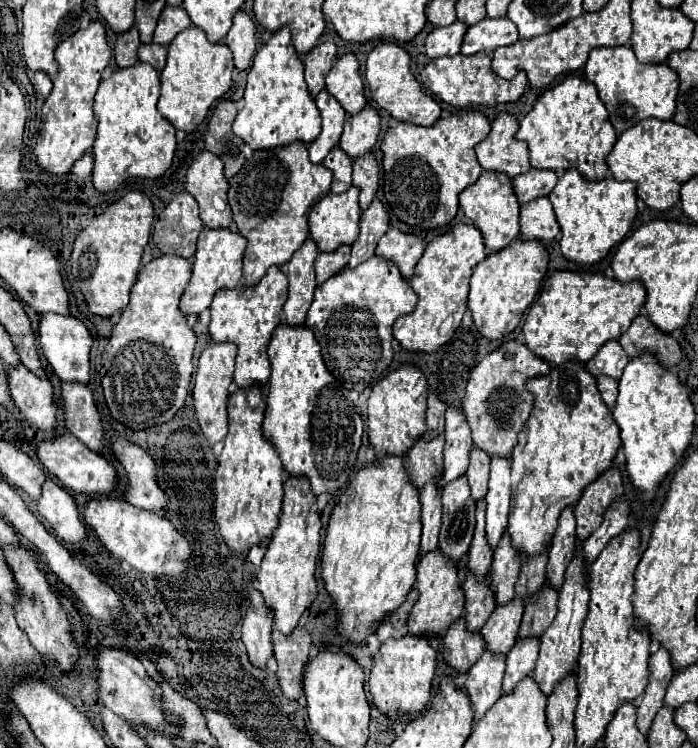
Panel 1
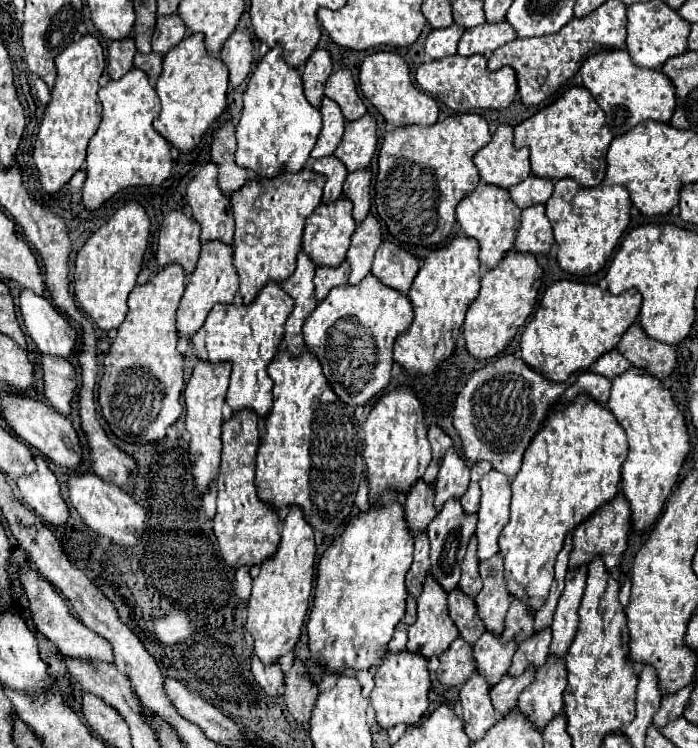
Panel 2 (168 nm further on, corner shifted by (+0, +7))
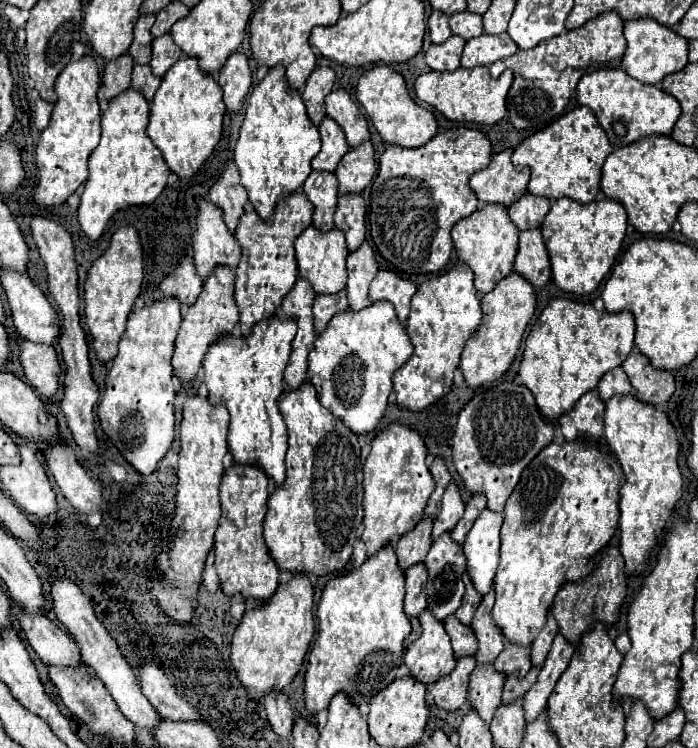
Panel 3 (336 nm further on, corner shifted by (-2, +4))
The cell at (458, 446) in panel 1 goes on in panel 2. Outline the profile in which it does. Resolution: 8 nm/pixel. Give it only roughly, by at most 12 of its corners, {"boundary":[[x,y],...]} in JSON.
{"boundary":[[452,446],[440,466],[434,506],[462,498],[470,468]]}

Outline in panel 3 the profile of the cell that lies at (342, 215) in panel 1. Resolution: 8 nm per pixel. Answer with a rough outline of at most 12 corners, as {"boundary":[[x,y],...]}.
{"boundary":[[310,225],[296,239],[300,277],[318,295],[348,279],[344,231]]}

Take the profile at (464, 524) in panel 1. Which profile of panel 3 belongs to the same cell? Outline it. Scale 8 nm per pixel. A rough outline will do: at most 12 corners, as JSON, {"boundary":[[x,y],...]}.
{"boundary":[[444,531],[424,563],[428,607],[444,621],[460,607],[462,545]]}

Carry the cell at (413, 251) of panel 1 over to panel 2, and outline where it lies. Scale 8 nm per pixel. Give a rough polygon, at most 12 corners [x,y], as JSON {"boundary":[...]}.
{"boundary":[[384,242],[372,274],[406,296],[420,260],[410,250]]}

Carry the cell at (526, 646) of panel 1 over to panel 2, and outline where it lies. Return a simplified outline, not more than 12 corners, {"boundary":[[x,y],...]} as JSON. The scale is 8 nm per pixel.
{"boundary":[[534,668],[522,676],[504,676],[490,698],[500,716],[516,708],[524,688],[534,682]]}

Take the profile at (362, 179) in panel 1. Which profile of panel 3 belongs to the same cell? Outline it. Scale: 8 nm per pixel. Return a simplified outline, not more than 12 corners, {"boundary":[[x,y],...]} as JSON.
{"boundary":[[340,195],[334,225],[350,251],[366,237],[362,195]]}

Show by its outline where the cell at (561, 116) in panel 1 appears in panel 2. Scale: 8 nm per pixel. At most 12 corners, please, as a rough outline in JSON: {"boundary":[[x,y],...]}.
{"boundary":[[586,88],[514,128],[532,174],[604,182],[612,132]]}

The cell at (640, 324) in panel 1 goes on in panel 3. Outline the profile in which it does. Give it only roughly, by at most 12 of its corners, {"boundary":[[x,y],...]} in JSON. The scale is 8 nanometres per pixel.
{"boundary":[[634,349],[622,363],[642,401],[672,397],[674,375]]}

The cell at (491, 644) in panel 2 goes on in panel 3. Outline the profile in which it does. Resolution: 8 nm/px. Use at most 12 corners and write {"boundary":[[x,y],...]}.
{"boundary":[[494,665],[470,675],[470,705],[490,723],[506,675]]}

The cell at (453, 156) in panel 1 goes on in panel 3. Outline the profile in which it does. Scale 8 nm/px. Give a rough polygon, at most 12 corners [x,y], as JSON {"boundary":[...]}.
{"boundary":[[490,139],[386,147],[370,233],[396,271],[436,273]]}

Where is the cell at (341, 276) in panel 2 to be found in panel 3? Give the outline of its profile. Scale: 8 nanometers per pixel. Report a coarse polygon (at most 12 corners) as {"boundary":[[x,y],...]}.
{"boundary":[[346,289],[316,295],[314,327],[320,333],[334,313],[348,309]]}

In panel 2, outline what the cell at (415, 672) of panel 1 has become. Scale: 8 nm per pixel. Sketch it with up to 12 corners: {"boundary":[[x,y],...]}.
{"boundary":[[388,654],[370,704],[380,728],[420,724],[428,708],[428,660]]}

